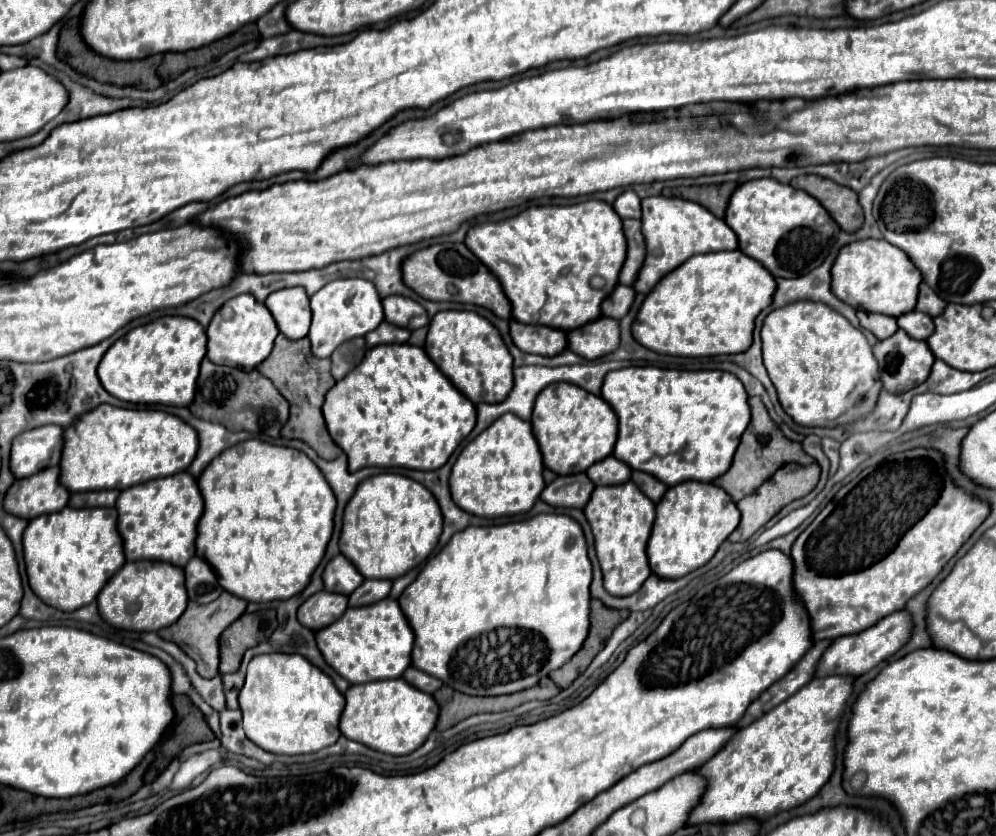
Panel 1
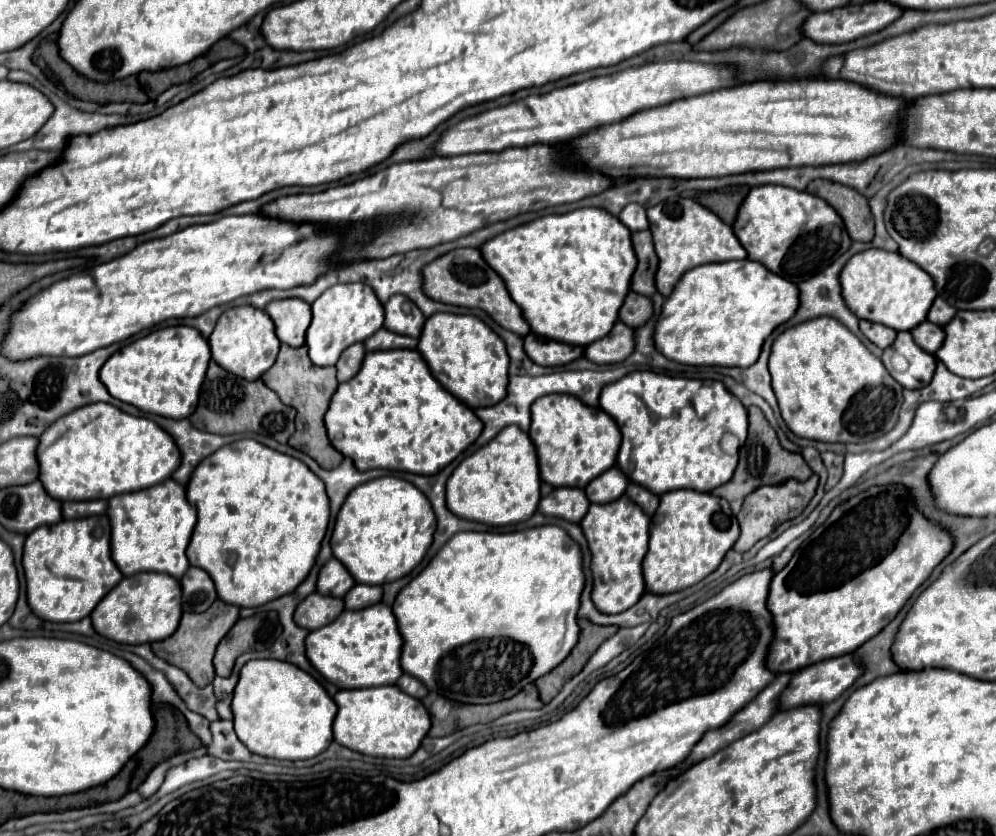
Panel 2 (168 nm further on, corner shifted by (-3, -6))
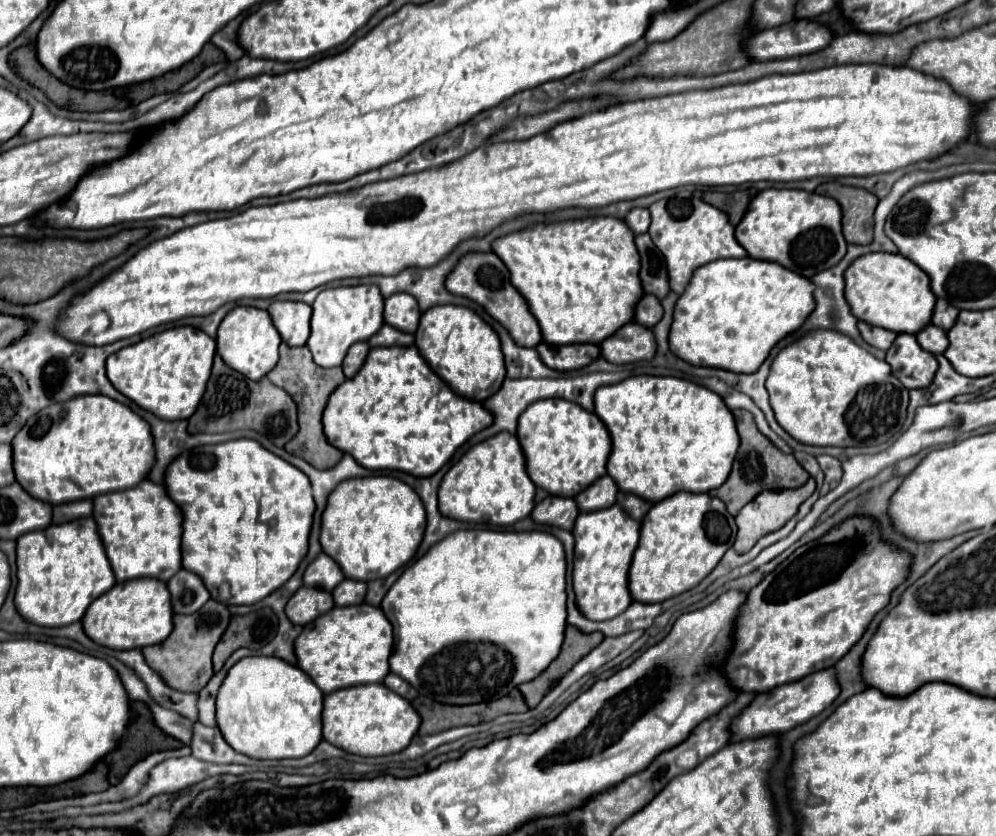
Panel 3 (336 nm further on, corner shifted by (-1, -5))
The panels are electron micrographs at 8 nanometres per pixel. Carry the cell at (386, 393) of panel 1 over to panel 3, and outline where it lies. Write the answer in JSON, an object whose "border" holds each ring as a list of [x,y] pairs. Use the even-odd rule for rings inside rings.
{"border":[[[375,347],[361,371],[341,383],[323,411],[327,441],[367,469],[397,469],[417,477],[437,473],[453,453],[493,417],[469,399],[461,399],[431,371],[417,347]]]}

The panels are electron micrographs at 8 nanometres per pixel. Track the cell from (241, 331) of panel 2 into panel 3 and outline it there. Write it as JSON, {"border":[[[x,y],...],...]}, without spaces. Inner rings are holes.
{"border":[[[235,307],[231,309],[225,319],[221,321],[219,329],[217,329],[217,355],[235,371],[239,371],[241,375],[259,381],[261,377],[265,377],[277,363],[279,359],[279,343],[281,337],[277,333],[277,329],[271,323],[271,317],[267,311],[263,309],[255,309],[255,307]]]}

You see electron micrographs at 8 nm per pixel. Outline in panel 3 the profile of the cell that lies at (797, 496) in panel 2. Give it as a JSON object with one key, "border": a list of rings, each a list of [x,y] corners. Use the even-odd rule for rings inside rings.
{"border":[[[809,479],[803,487],[797,487],[797,489],[781,489],[781,491],[761,491],[753,501],[749,501],[735,517],[735,523],[737,523],[737,537],[735,537],[735,543],[733,543],[733,549],[737,553],[745,553],[749,551],[763,535],[775,531],[775,529],[781,529],[799,509],[799,505],[815,491],[815,479]]]}

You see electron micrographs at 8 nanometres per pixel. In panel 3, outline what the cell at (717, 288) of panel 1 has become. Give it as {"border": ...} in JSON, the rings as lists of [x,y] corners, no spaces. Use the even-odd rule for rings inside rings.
{"border":[[[751,257],[717,259],[695,269],[691,281],[677,299],[669,331],[669,347],[677,357],[691,365],[719,367],[733,373],[753,373],[765,361],[771,347],[781,337],[795,331],[809,311],[813,311],[813,287],[809,287],[805,277],[793,275],[777,263],[755,261]]]}

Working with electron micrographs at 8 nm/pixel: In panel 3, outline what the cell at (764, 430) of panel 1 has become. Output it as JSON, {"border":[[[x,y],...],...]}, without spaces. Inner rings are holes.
{"border":[[[737,409],[733,411],[733,417],[735,417],[737,431],[741,437],[741,447],[737,451],[729,479],[721,487],[713,489],[709,495],[719,497],[727,505],[727,511],[731,515],[737,515],[737,511],[743,505],[747,505],[753,497],[757,497],[765,489],[795,489],[795,487],[805,485],[805,481],[809,479],[809,473],[797,463],[793,455],[785,455],[765,435],[761,435],[761,431],[757,431],[755,419],[749,411]]]}

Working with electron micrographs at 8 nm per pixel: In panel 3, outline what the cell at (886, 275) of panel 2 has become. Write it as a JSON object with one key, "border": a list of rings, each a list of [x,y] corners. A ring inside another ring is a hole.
{"border":[[[867,253],[857,257],[845,271],[845,299],[857,319],[895,333],[917,335],[931,321],[935,295],[929,277],[913,261],[899,253]]]}

